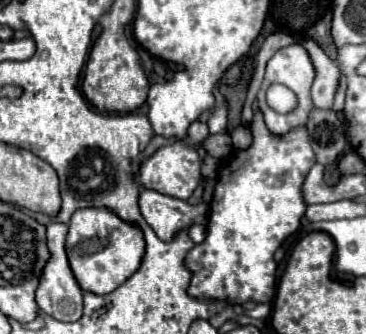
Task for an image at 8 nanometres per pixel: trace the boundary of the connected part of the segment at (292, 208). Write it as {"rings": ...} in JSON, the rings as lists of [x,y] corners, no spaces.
{"rings":[[[255,111],[249,129],[253,135],[251,145],[247,149],[235,151],[229,159],[223,161],[219,169],[219,181],[213,191],[211,217],[207,223],[207,237],[203,243],[195,245],[185,259],[185,267],[189,267],[191,271],[191,283],[187,291],[195,299],[221,299],[231,305],[243,305],[247,301],[269,303],[275,293],[277,273],[273,253],[289,235],[293,235],[299,229],[301,217],[307,207],[301,195],[301,185],[315,163],[315,153],[309,143],[307,127],[297,125],[289,133],[277,135],[265,127],[261,111]]]}

